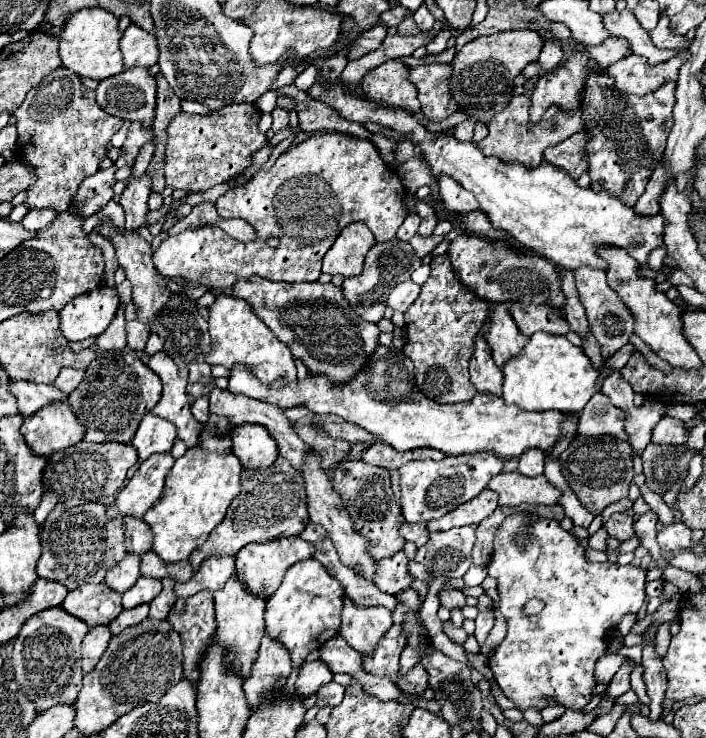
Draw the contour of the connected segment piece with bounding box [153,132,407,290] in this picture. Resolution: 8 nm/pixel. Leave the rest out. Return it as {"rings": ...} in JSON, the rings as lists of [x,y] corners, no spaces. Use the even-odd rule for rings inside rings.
{"rings":[[[325,132],[315,134],[309,140],[291,146],[283,152],[269,170],[259,170],[243,186],[231,188],[217,200],[217,212],[221,218],[241,218],[253,226],[257,238],[243,244],[231,238],[215,224],[207,224],[195,230],[183,230],[179,234],[167,236],[153,254],[155,268],[167,278],[189,278],[197,280],[209,288],[231,288],[239,278],[261,276],[275,282],[317,282],[321,276],[321,260],[333,246],[339,232],[351,222],[365,222],[373,232],[377,242],[389,242],[395,238],[397,228],[403,224],[405,210],[405,188],[395,170],[391,170],[379,156],[379,150],[369,142],[347,134]],[[269,236],[279,236],[281,246],[269,248],[265,240]]]}

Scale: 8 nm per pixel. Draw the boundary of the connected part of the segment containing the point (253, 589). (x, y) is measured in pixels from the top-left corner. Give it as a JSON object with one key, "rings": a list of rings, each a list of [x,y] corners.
{"rings":[[[277,538],[263,544],[249,544],[235,554],[235,574],[239,576],[239,580],[245,584],[245,588],[251,594],[269,598],[281,586],[281,580],[287,568],[291,568],[293,564],[305,558],[313,558],[313,554],[315,554],[315,546],[301,538]]]}

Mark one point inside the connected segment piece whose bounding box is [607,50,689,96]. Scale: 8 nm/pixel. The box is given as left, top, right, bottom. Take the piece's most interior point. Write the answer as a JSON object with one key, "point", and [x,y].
{"point":[633,75]}

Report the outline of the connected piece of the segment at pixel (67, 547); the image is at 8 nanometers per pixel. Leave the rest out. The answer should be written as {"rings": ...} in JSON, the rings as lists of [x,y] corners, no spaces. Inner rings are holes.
{"rings":[[[89,502],[71,510],[59,504],[43,524],[43,554],[37,562],[37,572],[45,580],[65,584],[67,590],[75,590],[81,584],[99,584],[105,580],[105,572],[125,556],[123,532],[123,520],[109,520],[103,504]]]}

